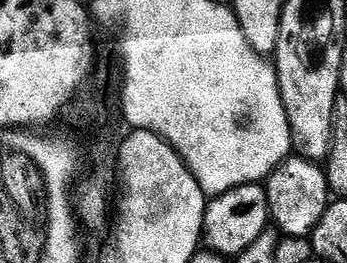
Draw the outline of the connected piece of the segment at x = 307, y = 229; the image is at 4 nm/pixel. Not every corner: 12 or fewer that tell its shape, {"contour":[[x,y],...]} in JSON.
{"contour":[[290,156],[264,182],[272,224],[309,237],[331,203],[320,164]]}

